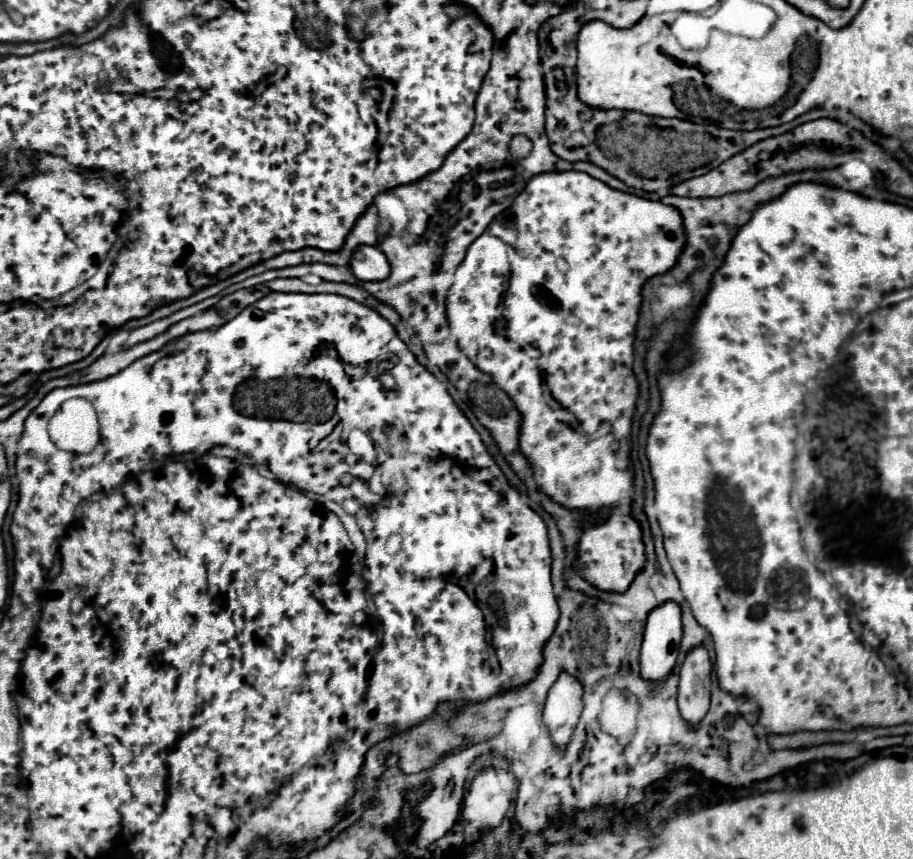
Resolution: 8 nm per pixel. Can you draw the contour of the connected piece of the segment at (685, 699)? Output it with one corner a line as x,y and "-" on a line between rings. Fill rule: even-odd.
705,645
693,647
679,671
679,711
689,725
697,725
709,709
709,687
711,687
713,665

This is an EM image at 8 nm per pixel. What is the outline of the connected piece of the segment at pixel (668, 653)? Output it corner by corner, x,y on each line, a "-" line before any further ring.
665,601
651,609
641,643
641,675
651,681
663,681
677,659
681,643
681,607

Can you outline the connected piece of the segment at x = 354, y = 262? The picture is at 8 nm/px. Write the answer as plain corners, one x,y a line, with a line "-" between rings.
359,245
351,257
351,271
359,281
383,281
391,267
383,251
375,245

